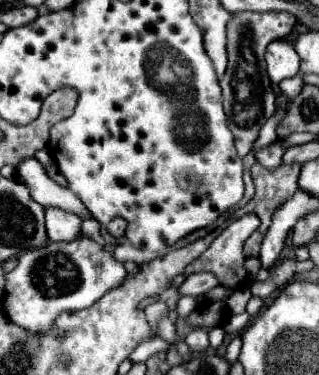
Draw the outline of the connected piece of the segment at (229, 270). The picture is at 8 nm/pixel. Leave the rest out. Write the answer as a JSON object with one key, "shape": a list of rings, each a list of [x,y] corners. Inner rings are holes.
{"shape":[[[245,214],[245,216],[237,218],[237,220],[233,220],[233,222],[213,240],[213,244],[205,250],[205,254],[185,268],[185,274],[189,276],[189,274],[195,274],[195,272],[213,272],[213,274],[221,280],[221,286],[225,286],[225,288],[229,288],[229,290],[235,290],[239,284],[243,286],[245,280],[247,280],[247,272],[245,272],[245,268],[243,268],[243,260],[245,260],[245,256],[243,256],[243,242],[247,240],[247,236],[249,236],[257,226],[259,226],[259,218],[257,218],[255,214]]]}

